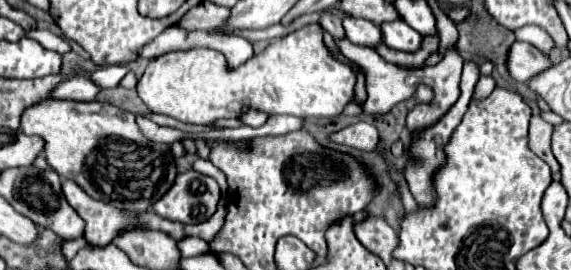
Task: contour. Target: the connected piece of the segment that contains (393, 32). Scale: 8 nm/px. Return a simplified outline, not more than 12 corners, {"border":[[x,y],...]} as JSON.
{"border":[[404,20],[382,24],[388,48],[416,52],[422,36]]}

